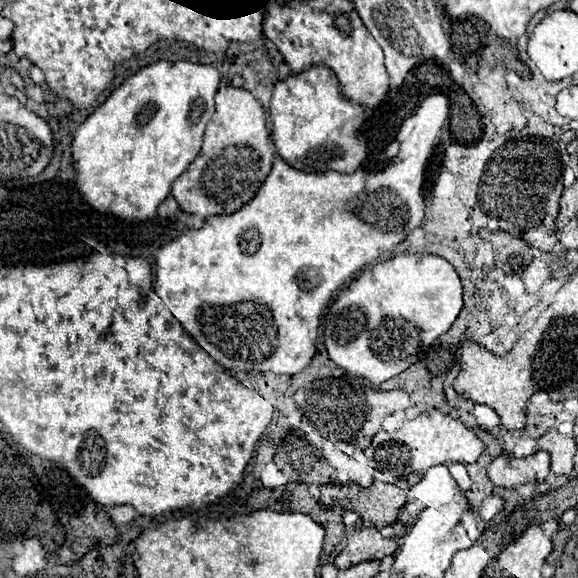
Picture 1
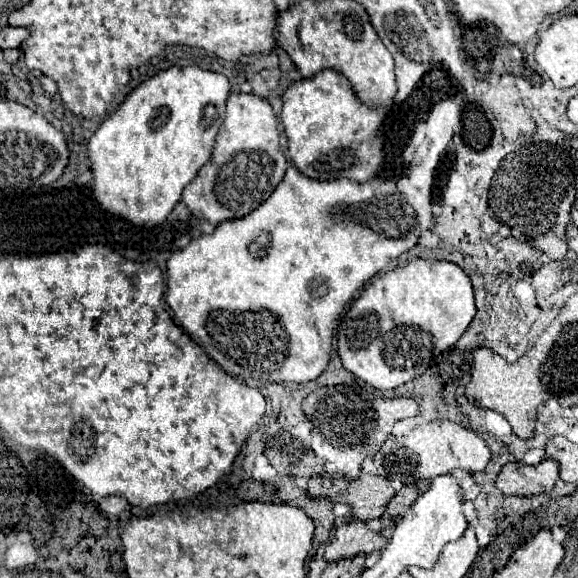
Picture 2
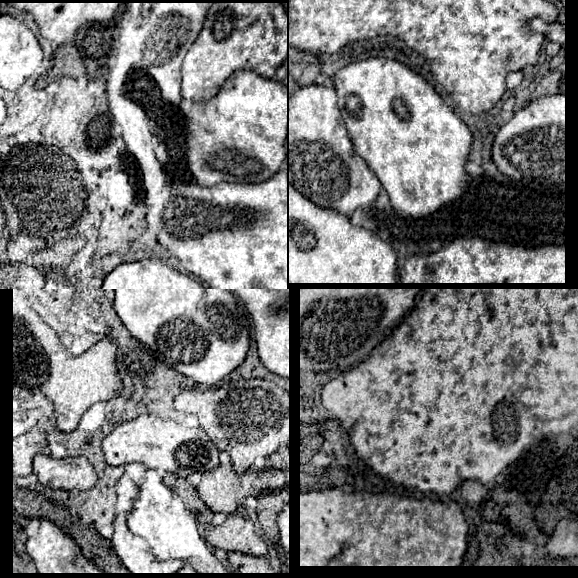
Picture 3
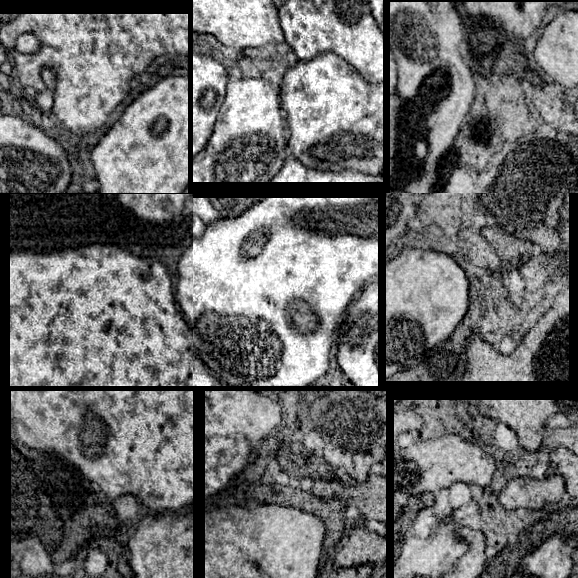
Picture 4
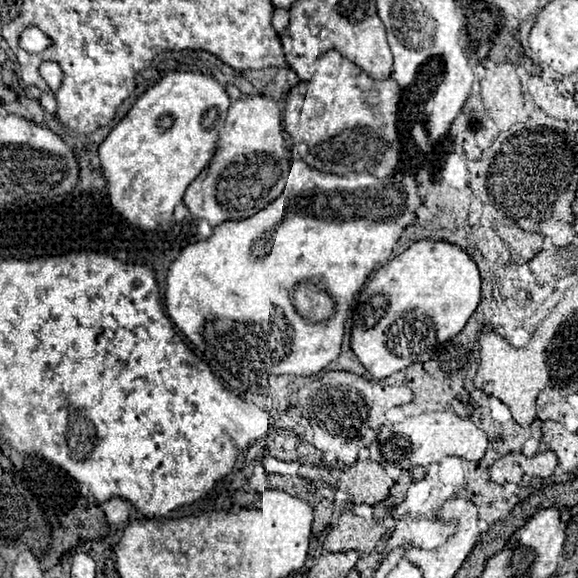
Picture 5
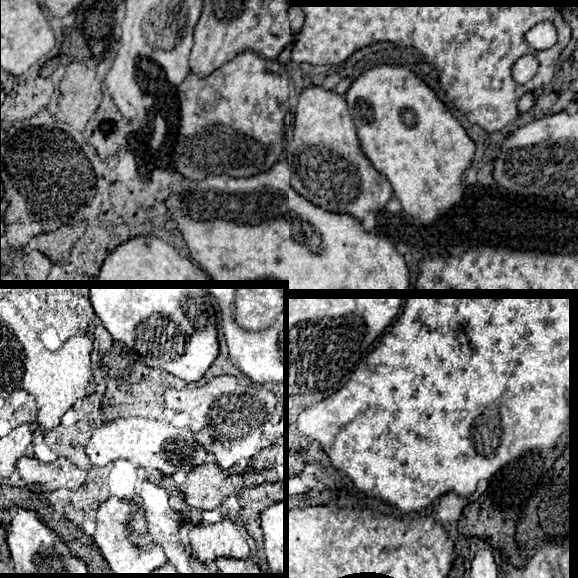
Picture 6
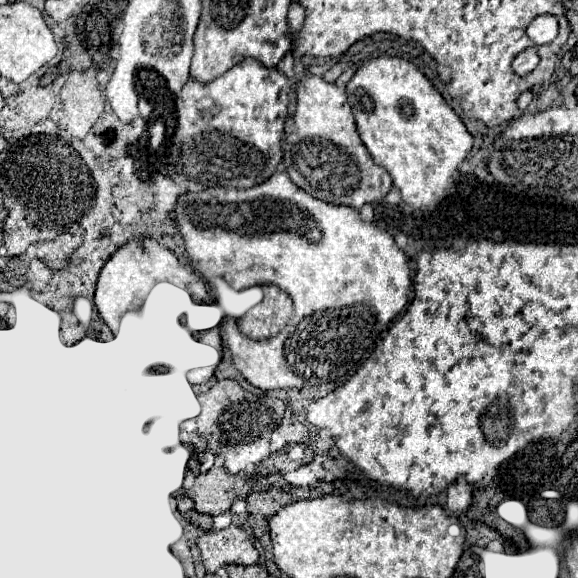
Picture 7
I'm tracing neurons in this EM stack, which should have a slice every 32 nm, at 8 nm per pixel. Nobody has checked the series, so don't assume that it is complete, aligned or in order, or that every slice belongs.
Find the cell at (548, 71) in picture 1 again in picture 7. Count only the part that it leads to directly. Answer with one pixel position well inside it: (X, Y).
(16, 39)

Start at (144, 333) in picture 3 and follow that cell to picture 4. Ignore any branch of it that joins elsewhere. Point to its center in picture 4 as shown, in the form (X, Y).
(411, 304)

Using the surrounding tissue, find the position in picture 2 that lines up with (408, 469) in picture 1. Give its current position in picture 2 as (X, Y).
(419, 477)

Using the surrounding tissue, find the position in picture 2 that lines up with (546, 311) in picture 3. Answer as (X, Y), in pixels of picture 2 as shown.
(41, 323)

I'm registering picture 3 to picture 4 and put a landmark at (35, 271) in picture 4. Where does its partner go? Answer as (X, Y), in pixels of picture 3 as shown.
(538, 263)

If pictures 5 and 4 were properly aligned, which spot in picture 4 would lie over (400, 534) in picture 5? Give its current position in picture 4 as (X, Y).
(406, 559)

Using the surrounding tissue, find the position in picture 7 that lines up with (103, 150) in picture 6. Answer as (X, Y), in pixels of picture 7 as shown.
(102, 159)

